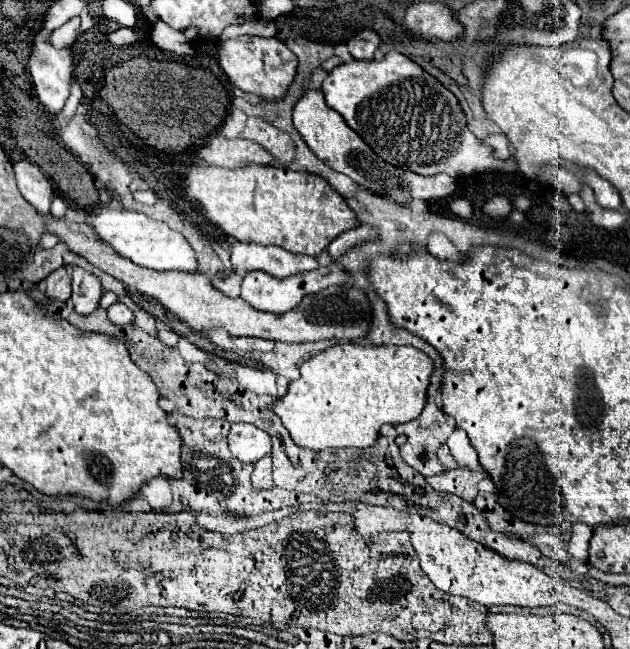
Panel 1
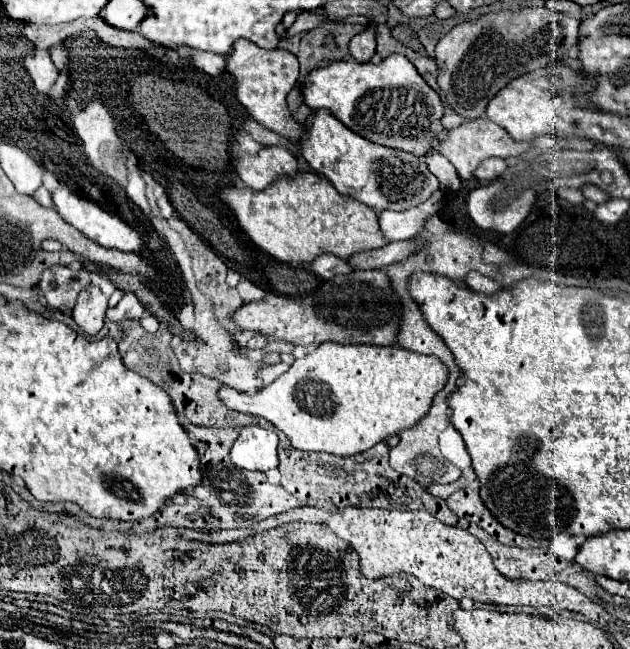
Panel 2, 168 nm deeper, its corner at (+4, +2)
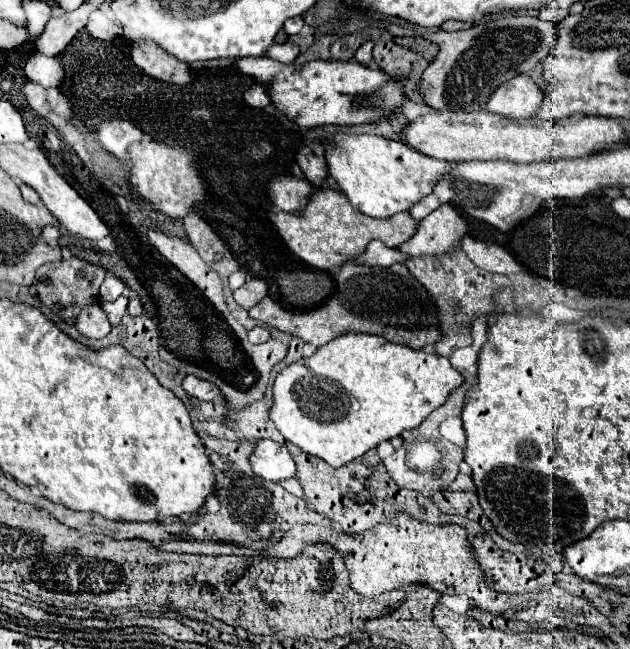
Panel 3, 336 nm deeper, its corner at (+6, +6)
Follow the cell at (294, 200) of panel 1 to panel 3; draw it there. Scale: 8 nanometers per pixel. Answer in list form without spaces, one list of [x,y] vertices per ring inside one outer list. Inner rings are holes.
[[[320,188],[310,194],[310,202],[296,214],[288,212],[268,212],[270,222],[276,226],[284,244],[306,264],[318,270],[332,270],[342,266],[358,256],[362,256],[372,240],[384,242],[388,248],[398,248],[416,234],[418,220],[412,220],[410,212],[400,212],[392,218],[368,218],[348,204],[348,198],[342,192]]]

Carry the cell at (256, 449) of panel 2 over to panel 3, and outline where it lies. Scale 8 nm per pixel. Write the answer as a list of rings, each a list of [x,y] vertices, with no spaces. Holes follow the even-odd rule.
[[[260,440],[256,444],[256,452],[250,458],[252,470],[264,480],[280,482],[296,476],[296,462],[286,446],[274,440]]]

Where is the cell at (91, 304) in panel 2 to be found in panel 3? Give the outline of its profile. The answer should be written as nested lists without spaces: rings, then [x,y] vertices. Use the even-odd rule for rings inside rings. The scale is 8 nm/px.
[[[92,304],[92,306],[84,308],[76,320],[76,328],[82,336],[92,338],[92,340],[100,340],[100,338],[108,336],[108,332],[112,330],[100,304]]]

